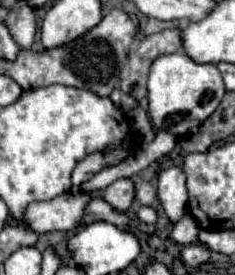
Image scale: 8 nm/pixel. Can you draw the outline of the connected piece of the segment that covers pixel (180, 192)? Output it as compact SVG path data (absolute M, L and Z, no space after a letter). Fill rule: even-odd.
M176 166L162 170L158 178L158 200L162 202L168 218L178 222L188 212L188 190L184 172Z

